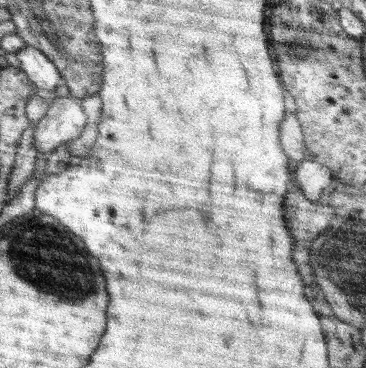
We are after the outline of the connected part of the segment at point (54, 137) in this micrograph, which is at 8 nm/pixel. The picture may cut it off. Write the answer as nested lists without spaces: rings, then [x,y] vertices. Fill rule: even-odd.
[[[64,91],[50,101],[46,115],[35,125],[33,145],[39,155],[48,156],[62,143],[81,137],[86,122],[81,100]]]

